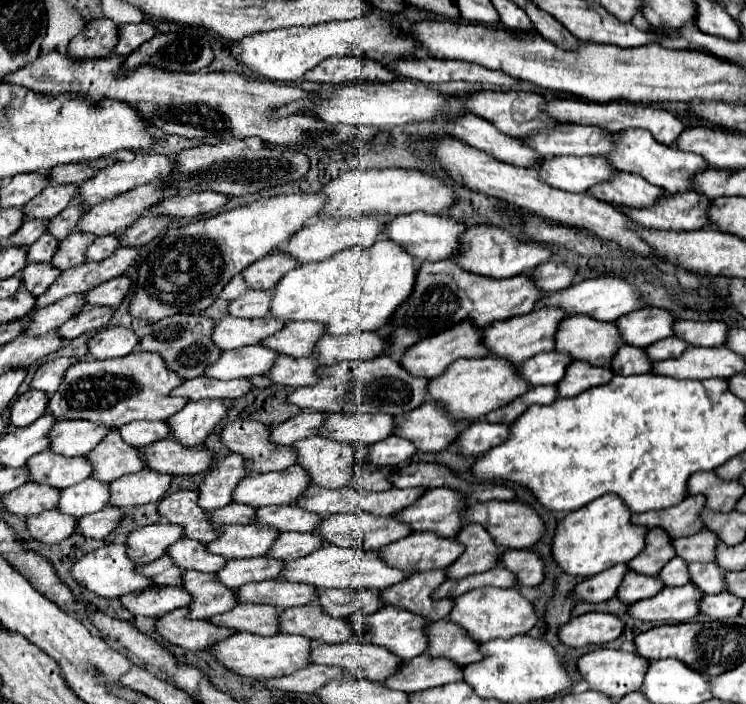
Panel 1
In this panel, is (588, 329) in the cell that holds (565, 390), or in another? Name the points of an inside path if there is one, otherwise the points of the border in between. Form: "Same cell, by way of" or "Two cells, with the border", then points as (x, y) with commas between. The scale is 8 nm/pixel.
Two cells, with the border (573, 361), (589, 362), (591, 365), (599, 367), (610, 367)

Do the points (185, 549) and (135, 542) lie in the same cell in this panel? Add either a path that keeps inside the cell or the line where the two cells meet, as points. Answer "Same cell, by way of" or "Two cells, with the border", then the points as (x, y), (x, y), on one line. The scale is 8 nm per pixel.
Two cells, with the border (165, 555), (165, 553), (167, 553), (168, 546), (175, 544), (177, 541), (179, 541), (180, 538), (183, 537)

